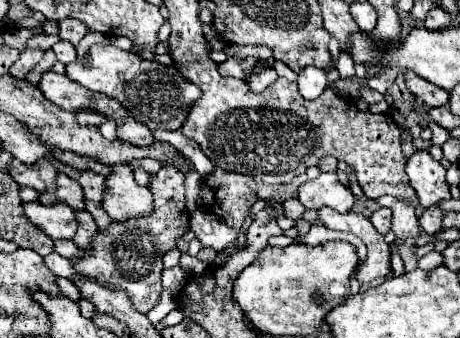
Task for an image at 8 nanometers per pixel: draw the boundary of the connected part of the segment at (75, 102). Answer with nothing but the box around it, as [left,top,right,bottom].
[38,70,128,124]

